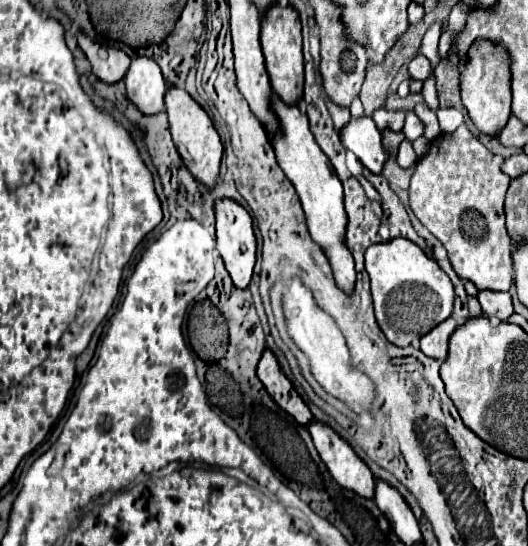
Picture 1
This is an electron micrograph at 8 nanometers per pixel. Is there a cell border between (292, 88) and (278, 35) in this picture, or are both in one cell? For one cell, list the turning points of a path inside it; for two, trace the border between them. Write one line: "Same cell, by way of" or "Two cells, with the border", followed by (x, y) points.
Same cell, by way of (289, 60)

